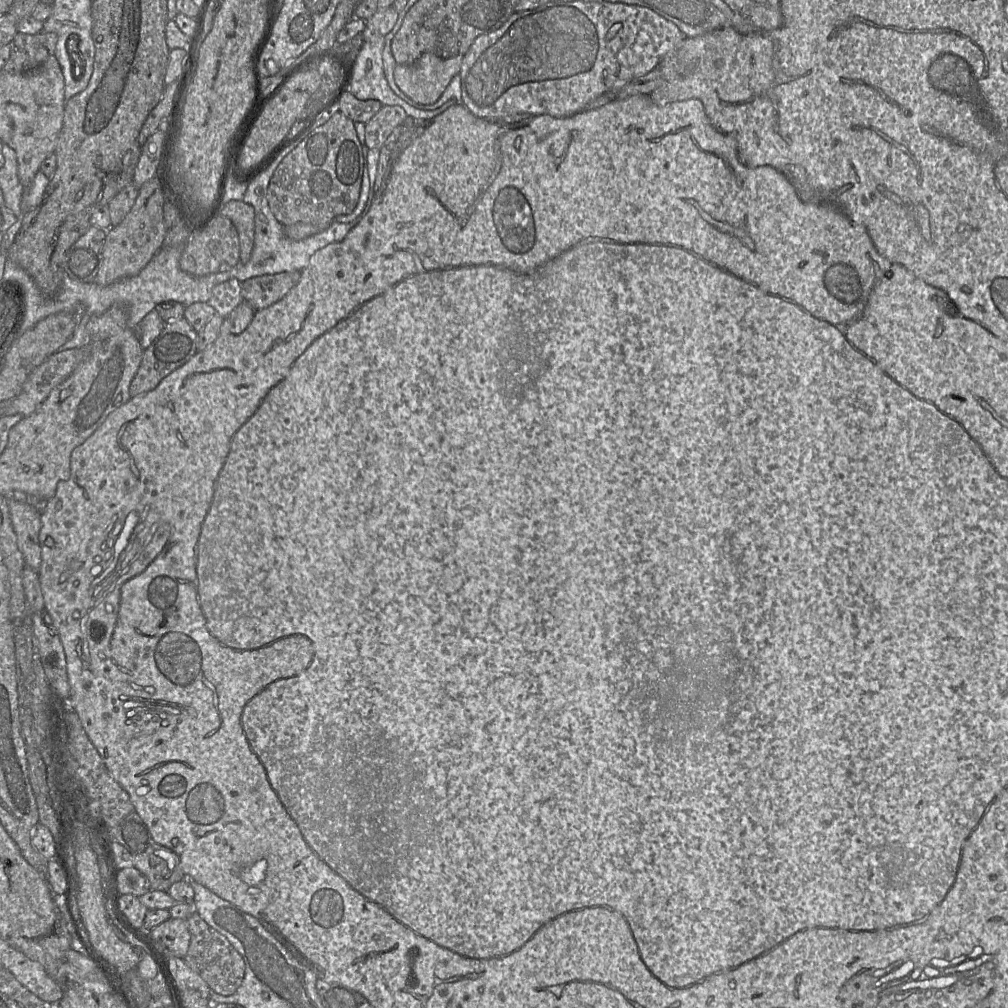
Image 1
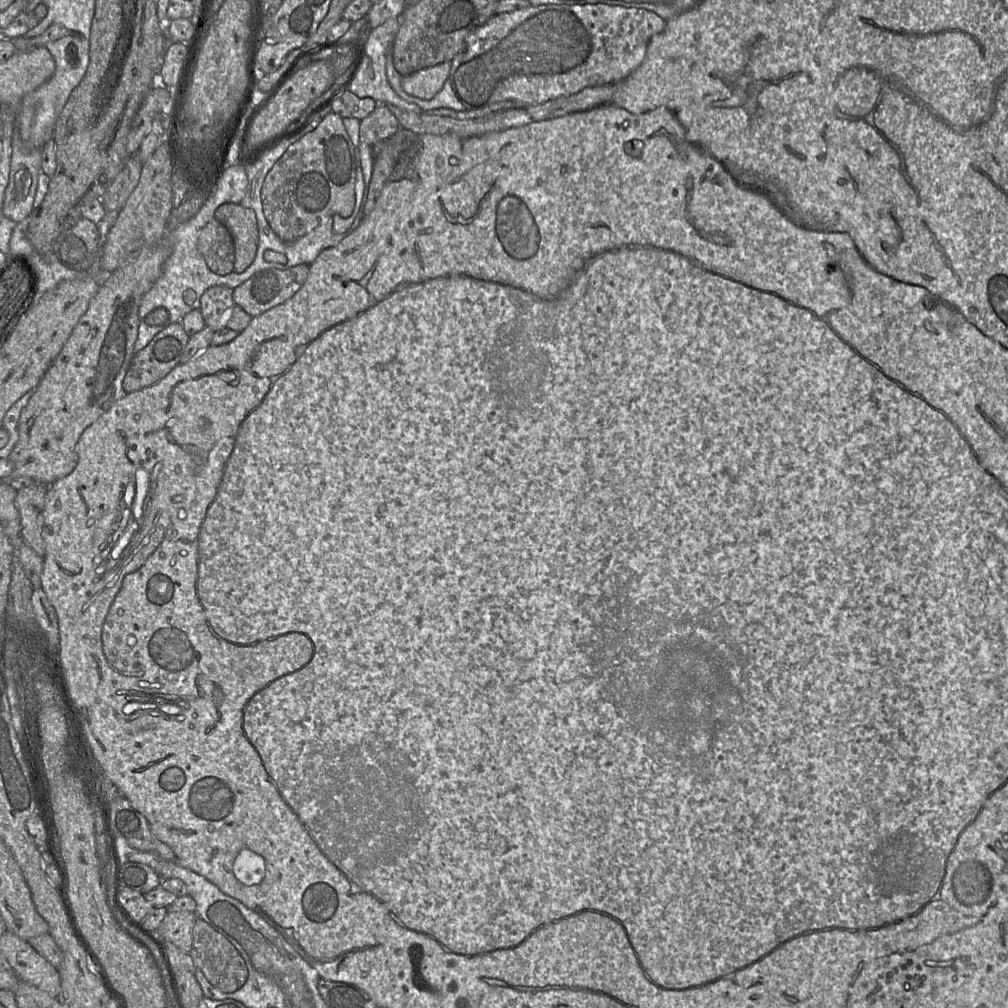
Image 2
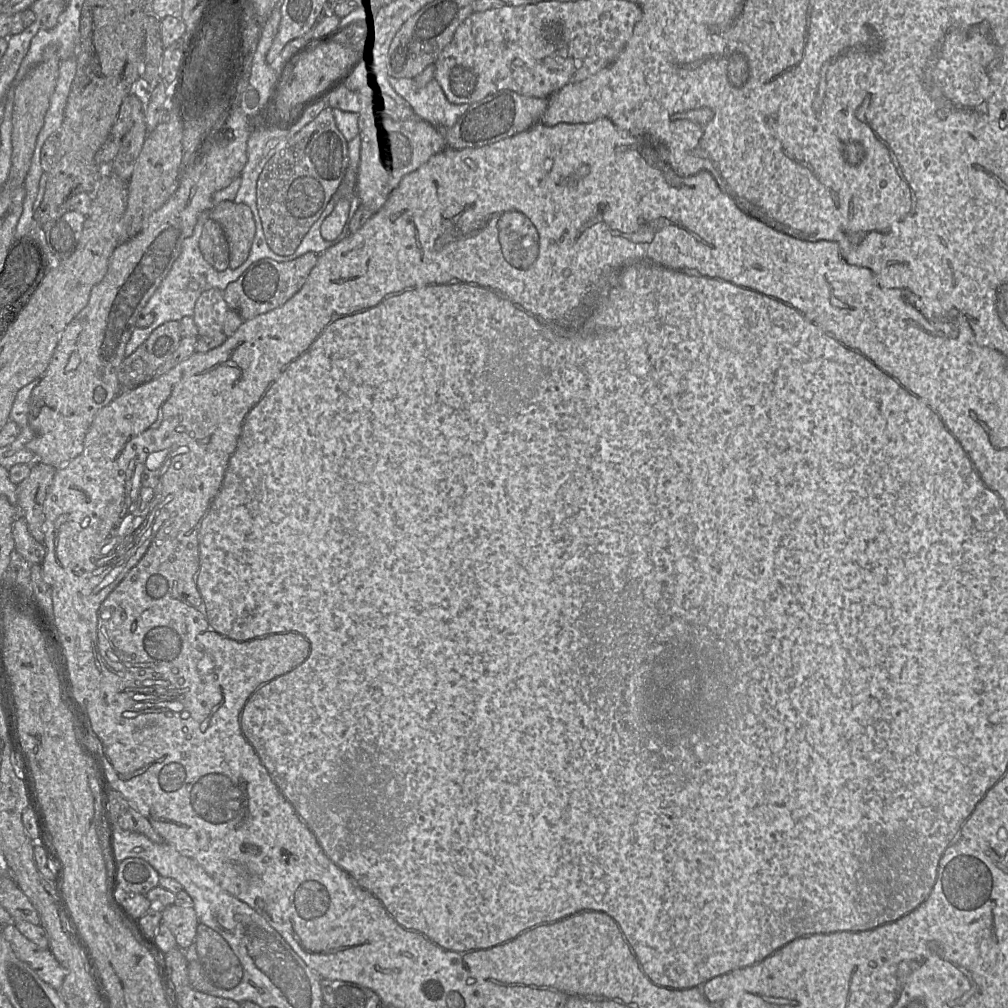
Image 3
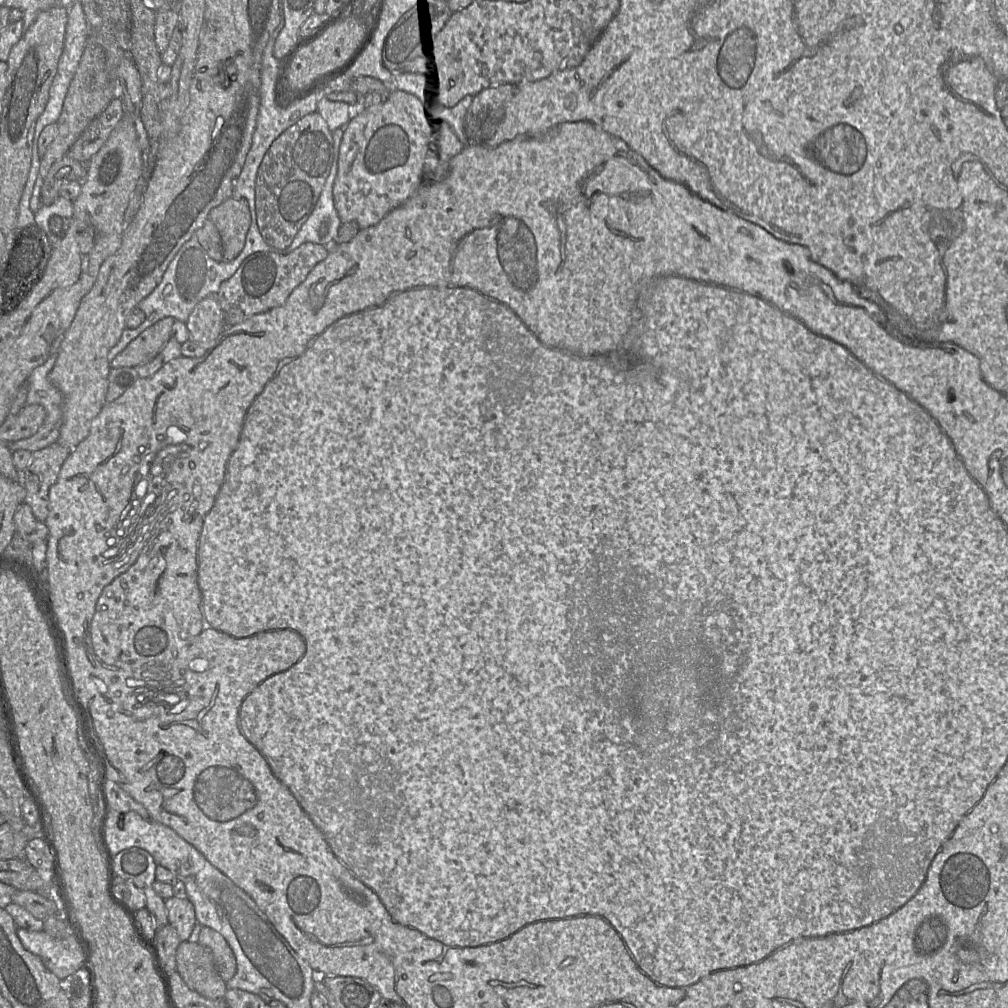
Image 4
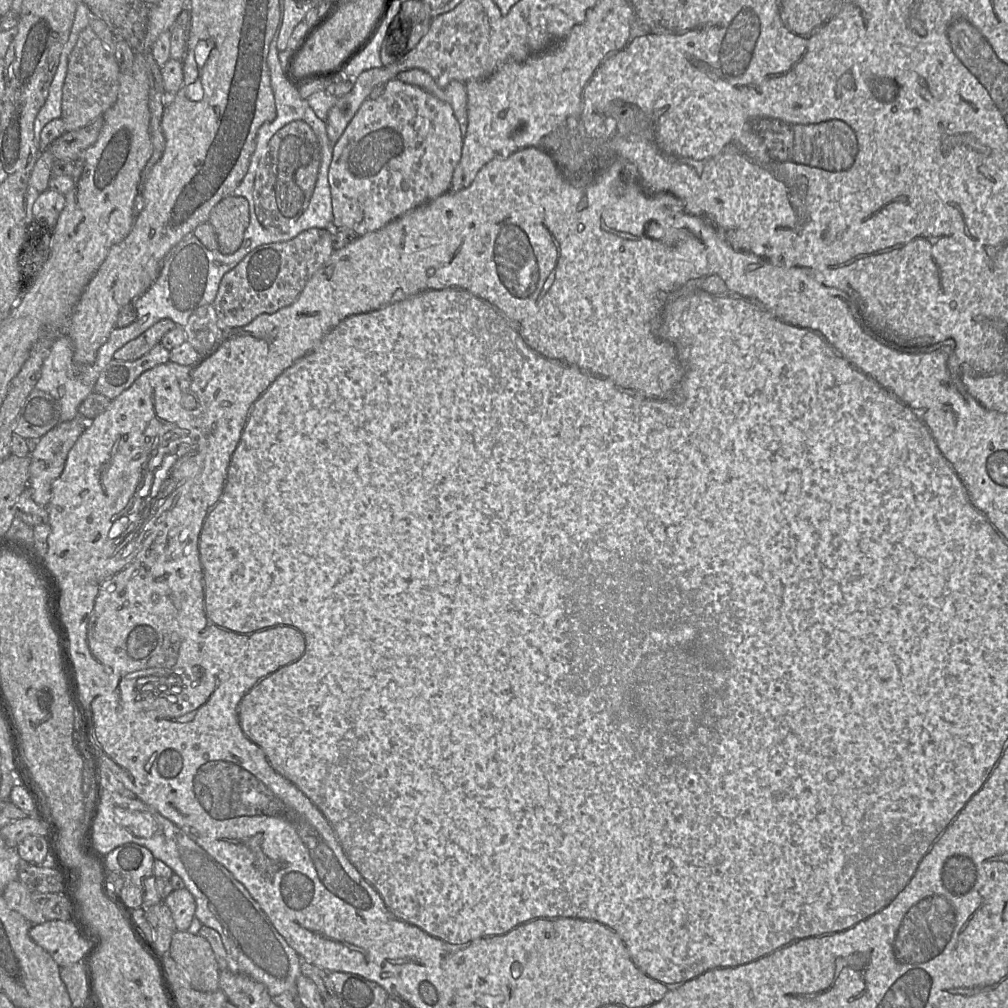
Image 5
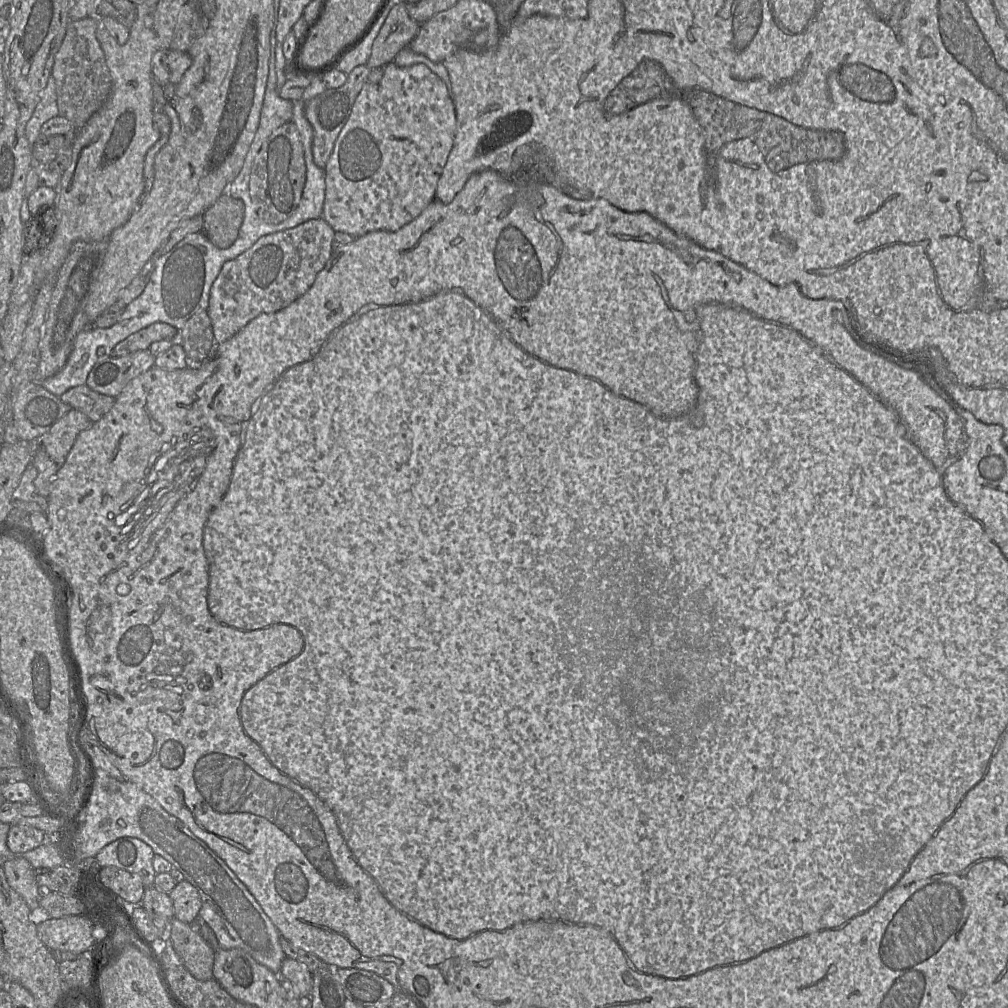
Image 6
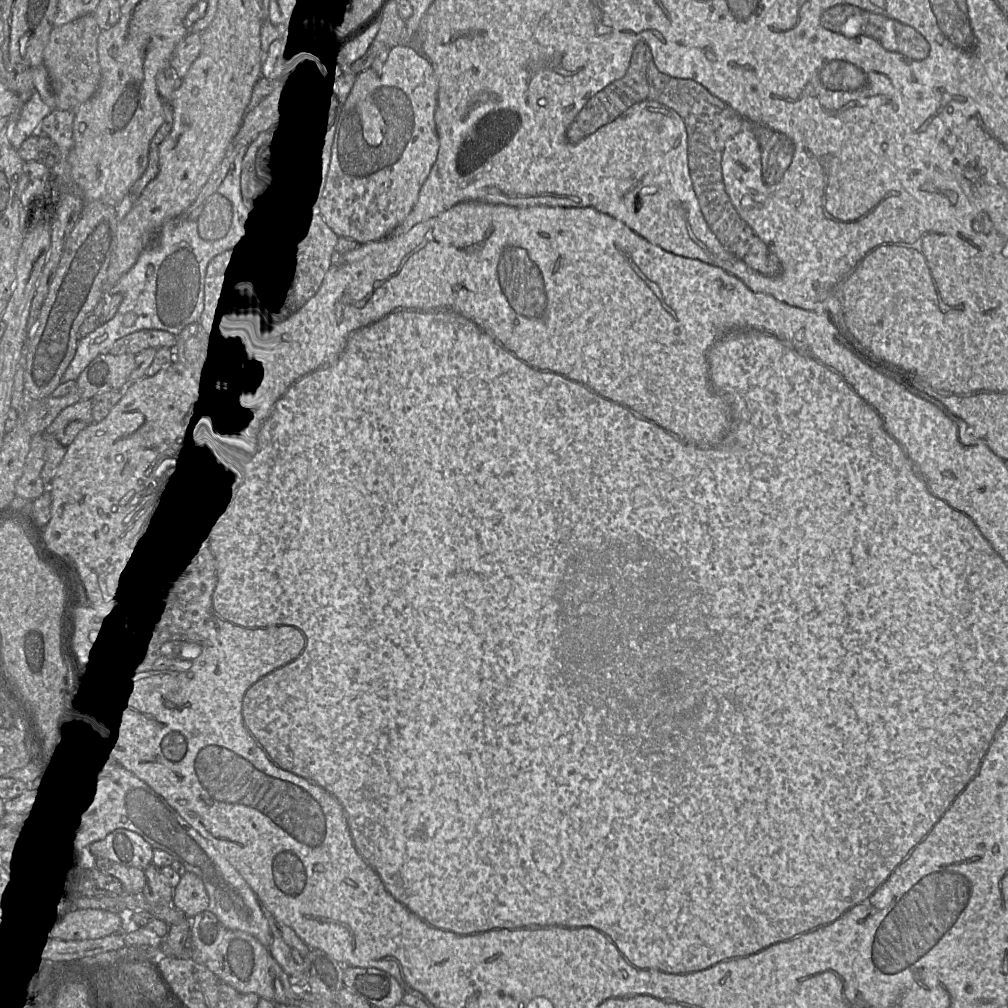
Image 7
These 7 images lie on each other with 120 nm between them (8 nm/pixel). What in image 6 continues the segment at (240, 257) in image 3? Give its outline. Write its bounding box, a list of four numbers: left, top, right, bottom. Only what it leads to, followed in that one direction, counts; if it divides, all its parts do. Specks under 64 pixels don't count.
[203,193,245,248]

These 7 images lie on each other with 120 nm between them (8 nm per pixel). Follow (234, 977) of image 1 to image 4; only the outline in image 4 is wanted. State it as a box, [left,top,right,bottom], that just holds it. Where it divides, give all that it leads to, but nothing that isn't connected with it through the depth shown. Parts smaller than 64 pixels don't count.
[198,926,237,982]

